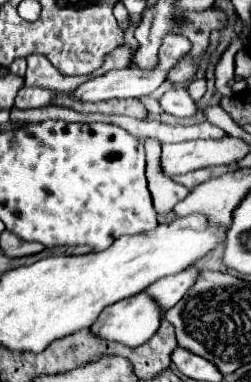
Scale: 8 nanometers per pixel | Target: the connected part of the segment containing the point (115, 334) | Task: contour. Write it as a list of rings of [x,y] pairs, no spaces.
[[[141,292],[107,306],[91,330],[105,340],[141,346],[159,330],[163,314],[163,308],[151,296]]]

